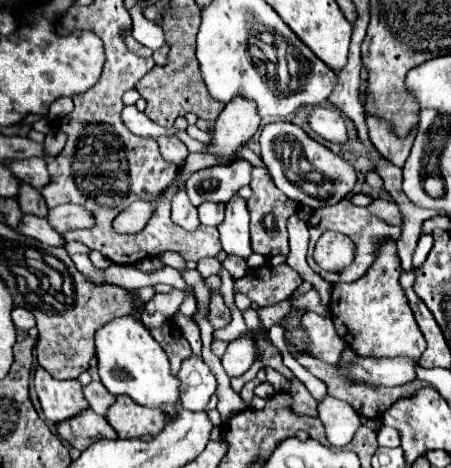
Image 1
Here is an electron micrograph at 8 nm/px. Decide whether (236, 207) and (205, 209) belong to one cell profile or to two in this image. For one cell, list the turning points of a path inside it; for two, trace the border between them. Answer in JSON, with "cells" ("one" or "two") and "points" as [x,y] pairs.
{"cells":"two","points":[[218,227],[219,224],[221,224],[221,222],[224,220],[226,203]]}

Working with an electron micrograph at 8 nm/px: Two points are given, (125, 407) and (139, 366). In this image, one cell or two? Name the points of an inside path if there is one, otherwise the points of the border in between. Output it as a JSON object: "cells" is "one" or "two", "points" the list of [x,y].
{"cells":"two","points":[[117,396],[127,395],[137,404],[142,404],[149,408],[160,408],[163,412],[166,412],[169,420]]}

